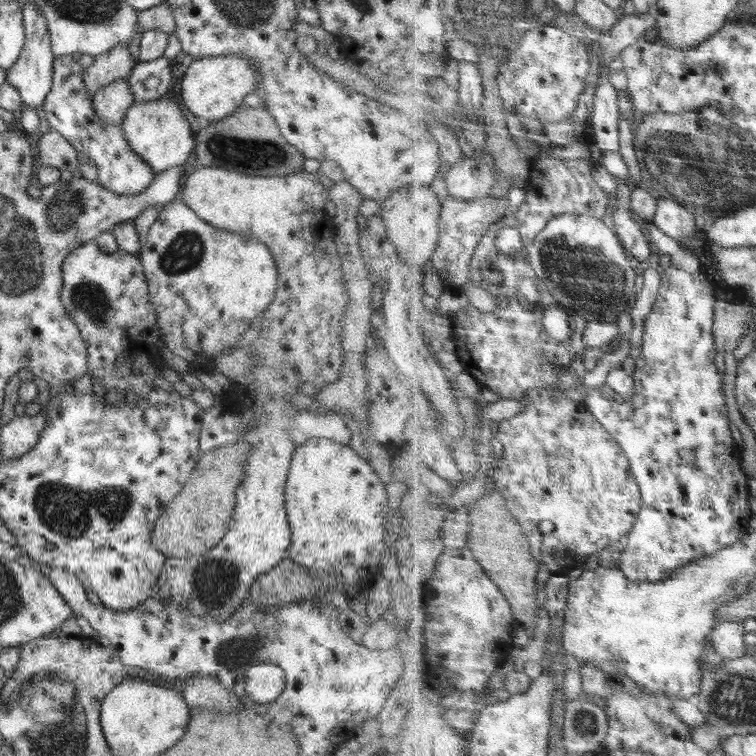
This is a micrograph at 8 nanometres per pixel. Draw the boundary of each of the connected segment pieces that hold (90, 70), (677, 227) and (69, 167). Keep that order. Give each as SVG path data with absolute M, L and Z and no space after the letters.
M119 44L104 54L95 55L92 64L84 69L83 81L89 93L95 94L103 86L127 78L135 64L128 45Z
M659 199L657 216L652 222L658 225L671 239L686 241L698 234L696 218L690 208L675 199Z
M59 132L38 133L38 162L41 166L51 166L75 173L78 168L77 150Z

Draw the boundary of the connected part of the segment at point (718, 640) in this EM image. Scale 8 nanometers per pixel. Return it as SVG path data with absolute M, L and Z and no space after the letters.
M726 620L719 623L708 638L728 660L746 657L751 651L749 644L746 644L746 627L738 621Z

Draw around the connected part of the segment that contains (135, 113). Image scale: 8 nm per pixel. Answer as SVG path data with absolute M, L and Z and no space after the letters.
M168 97L133 104L121 124L129 147L151 167L154 175L188 160L194 148L194 134L176 101Z

